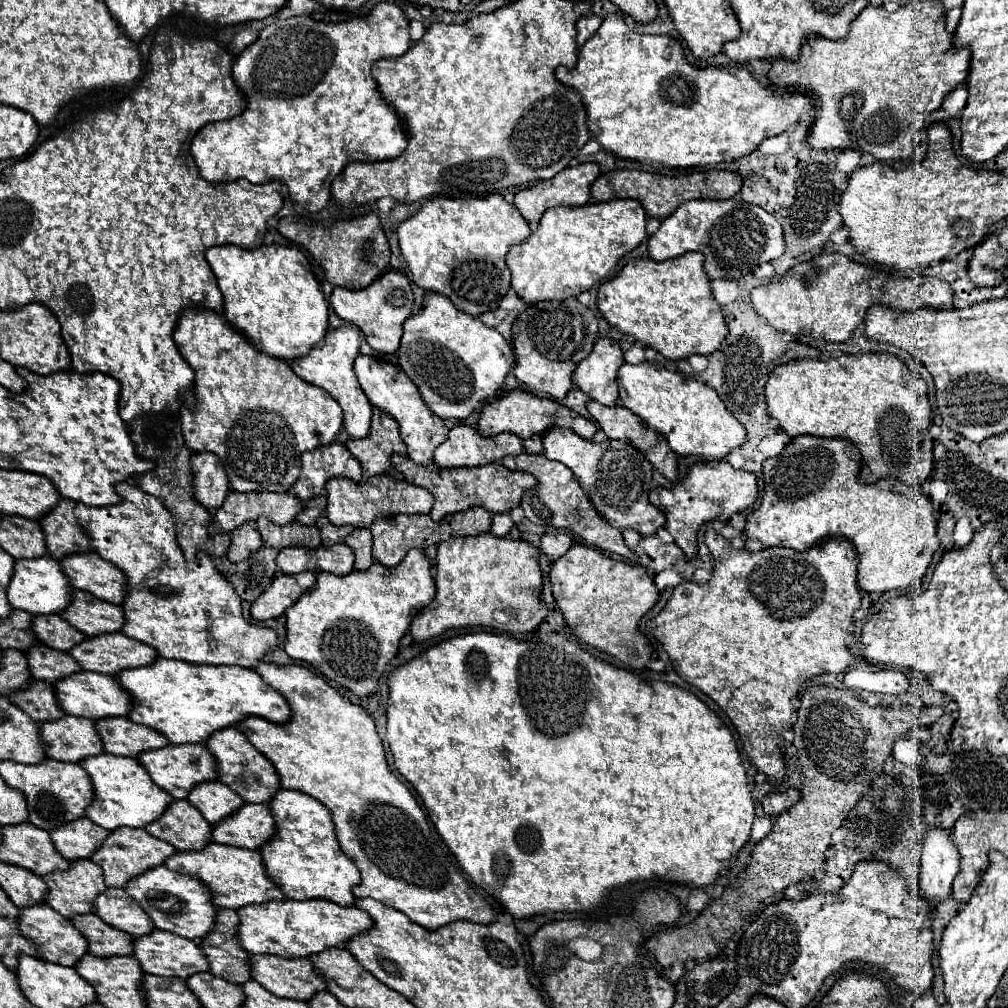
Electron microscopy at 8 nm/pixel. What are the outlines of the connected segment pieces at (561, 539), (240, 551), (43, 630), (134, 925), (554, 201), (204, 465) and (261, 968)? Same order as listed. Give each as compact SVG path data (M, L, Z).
M557 533L557 535L543 535L539 549L547 555L549 561L557 561L569 551L571 545L573 545L573 539L567 533Z
M253 523L241 525L239 529L235 529L235 533L231 533L231 547L229 547L229 561L233 563L241 563L245 561L251 553L257 553L259 547L263 545L261 535L257 533Z
M33 615L33 617L35 619L31 621L31 631L39 641L49 645L51 649L69 651L73 645L85 639L83 633L79 633L59 615Z
M105 889L99 893L93 905L93 913L107 925L113 925L115 929L121 929L133 937L147 935L155 929L151 921L147 921L143 909L139 909L139 905L135 905L123 889Z
M581 163L577 167L567 167L563 169L563 173L557 173L553 179L549 181L541 181L535 187L523 189L515 195L513 205L519 209L519 213L525 217L525 221L535 227L539 223L539 219L543 217L543 213L551 207L559 207L559 205L567 205L567 207L581 207L589 203L589 187L591 183L599 177L599 165L597 163Z
M215 453L191 455L191 469L195 501L203 505L209 513L215 513L229 493L227 473L219 457Z
M251 955L249 969L257 983L279 997L309 1001L317 991L325 989L319 973L307 959Z

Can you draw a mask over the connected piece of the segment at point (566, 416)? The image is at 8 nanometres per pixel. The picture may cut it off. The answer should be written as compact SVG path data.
M519 389L505 393L501 399L493 401L493 403L487 403L483 407L479 423L477 423L477 431L483 437L493 437L493 435L499 435L499 433L515 433L519 439L529 439L533 435L543 435L551 427L569 427L583 439L591 439L597 431L593 421L581 417L573 409L563 407L557 401L541 399L541 397L535 397L535 395L519 391Z

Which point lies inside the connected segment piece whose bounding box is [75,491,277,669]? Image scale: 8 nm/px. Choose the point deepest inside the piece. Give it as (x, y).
(187, 611)

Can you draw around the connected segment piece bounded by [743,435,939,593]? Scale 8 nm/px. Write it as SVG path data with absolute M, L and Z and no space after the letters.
M811 435L793 439L777 457L771 457L763 463L763 499L761 505L747 517L743 533L747 535L747 539L757 539L765 547L791 547L795 551L805 551L807 547L813 547L823 539L845 535L853 541L859 553L857 585L861 591L887 593L895 589L907 589L911 585L921 585L931 557L939 547L931 501L921 487L909 487L901 481L883 479L873 485L861 485L857 479L859 469L861 455L847 439L827 439Z

